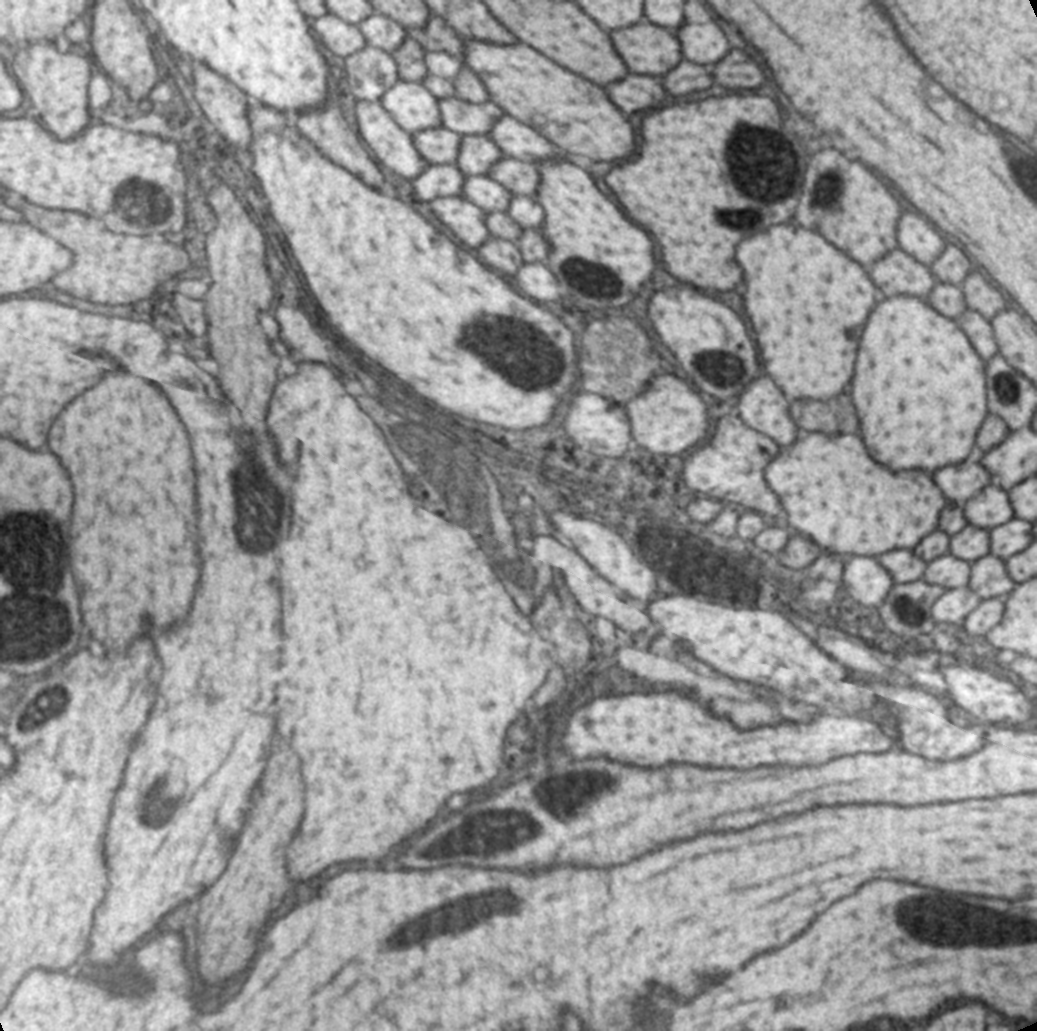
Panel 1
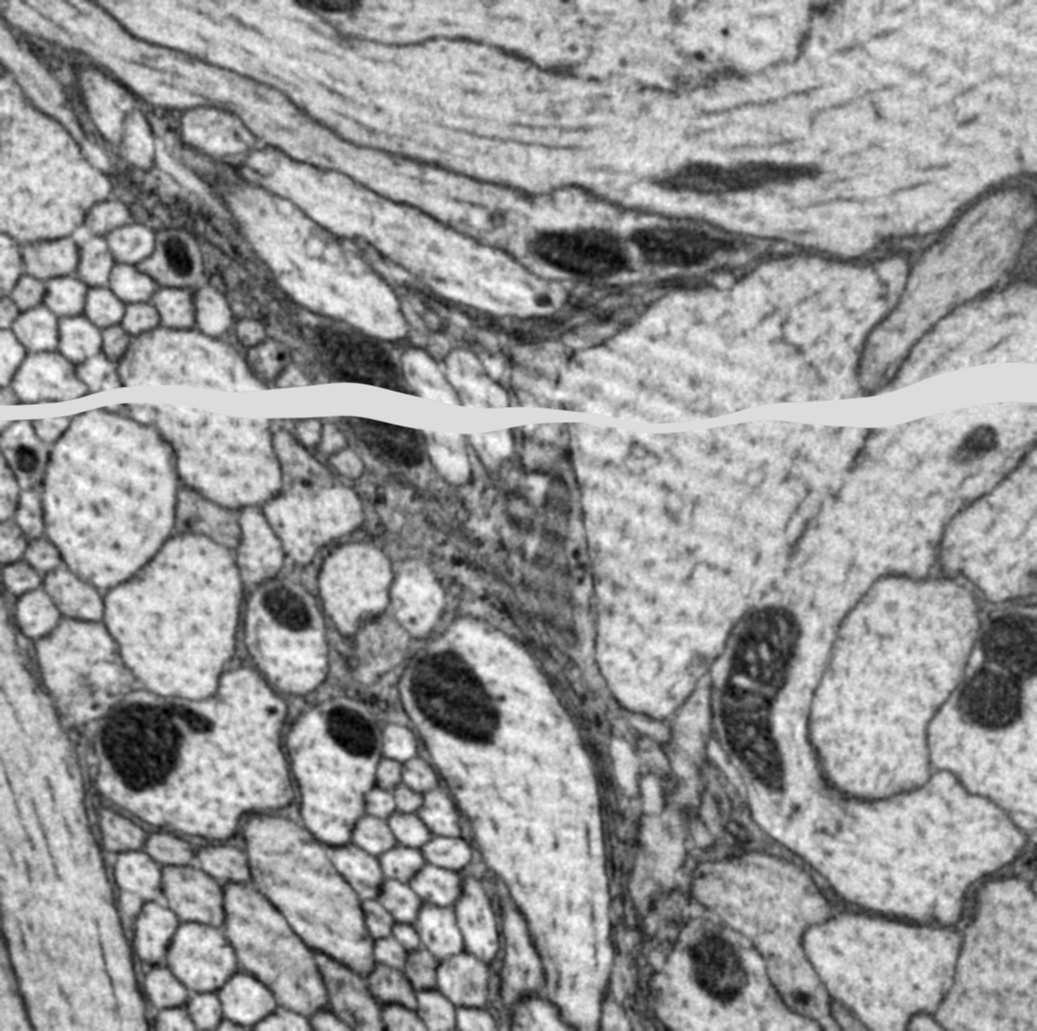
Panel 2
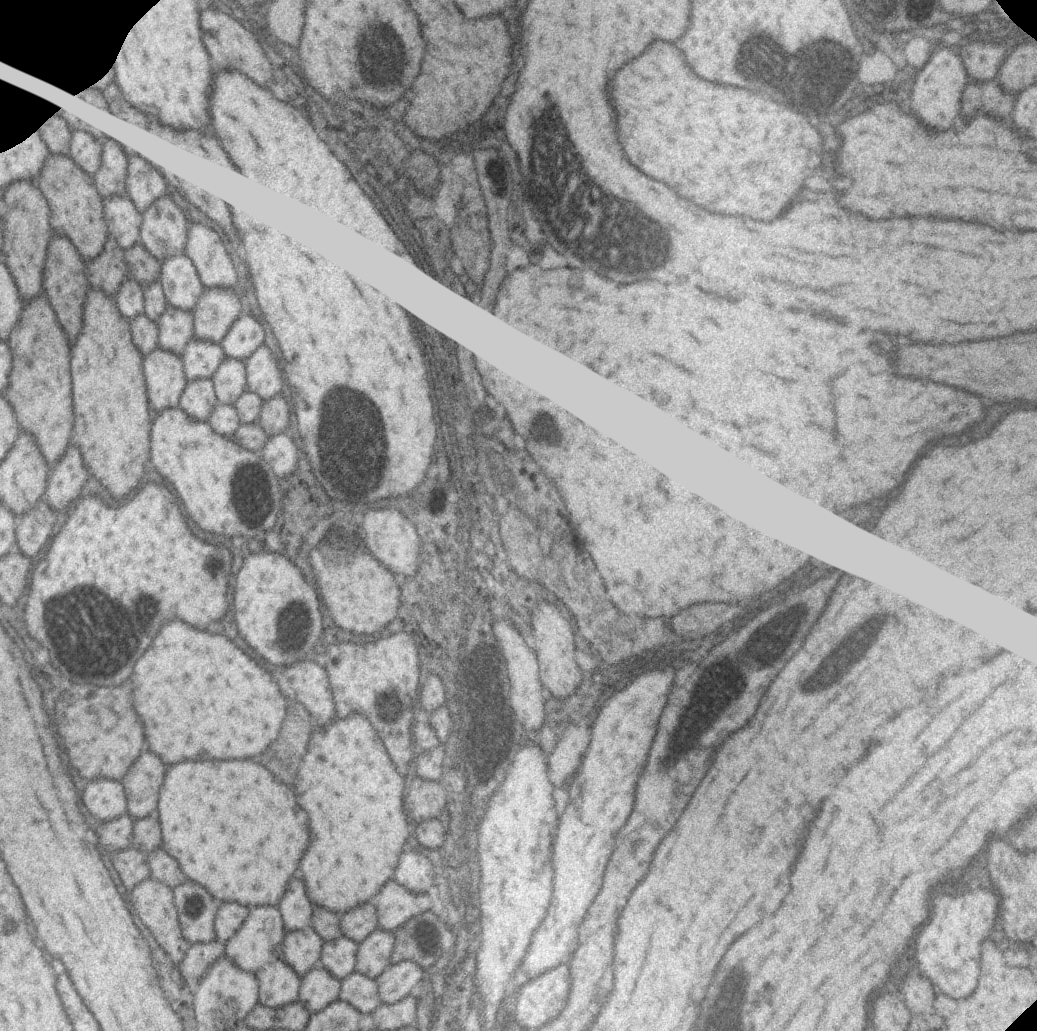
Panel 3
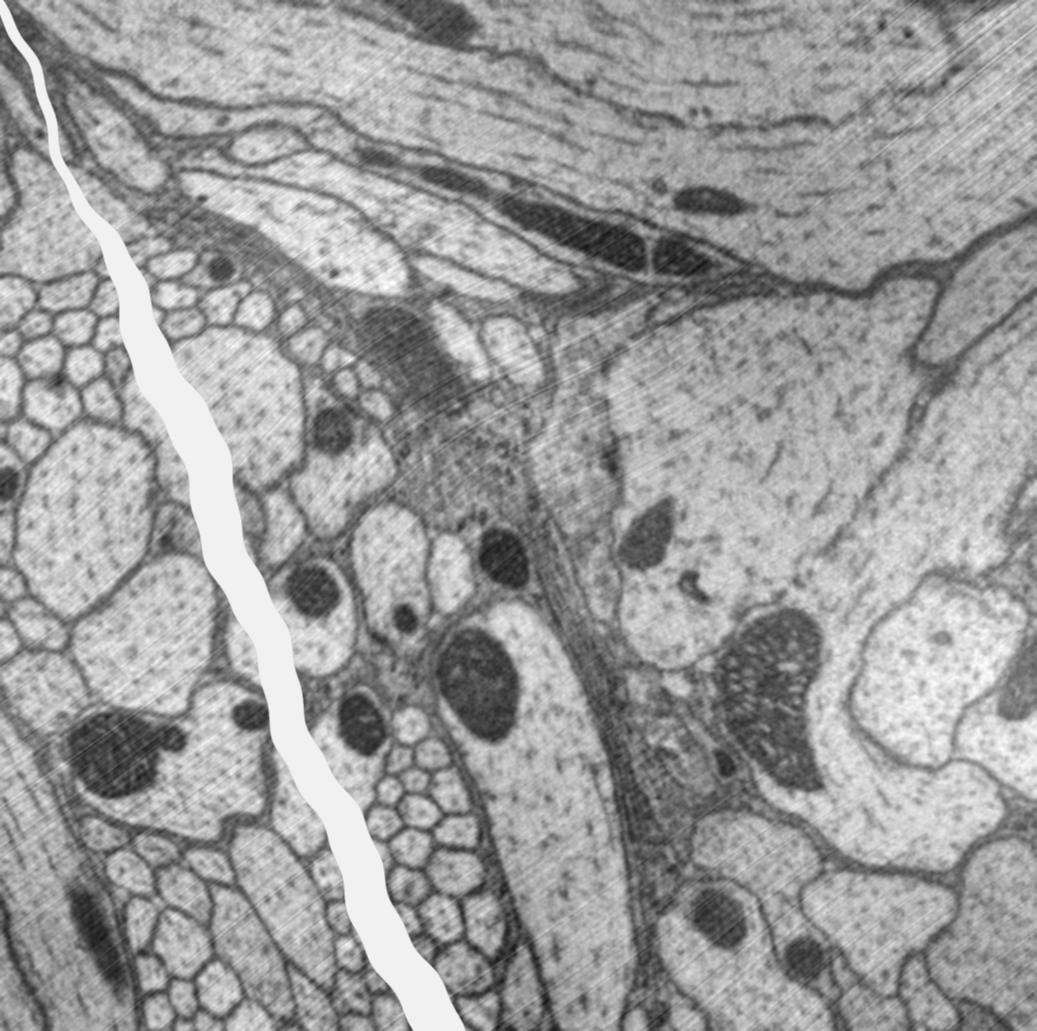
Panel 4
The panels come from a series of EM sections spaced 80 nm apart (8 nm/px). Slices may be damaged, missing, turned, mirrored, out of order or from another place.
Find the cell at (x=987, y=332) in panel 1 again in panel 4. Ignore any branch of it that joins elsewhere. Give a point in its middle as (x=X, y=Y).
(x=1, y=539)

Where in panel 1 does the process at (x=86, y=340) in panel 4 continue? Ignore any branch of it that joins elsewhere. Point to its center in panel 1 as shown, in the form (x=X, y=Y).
(x=1012, y=538)

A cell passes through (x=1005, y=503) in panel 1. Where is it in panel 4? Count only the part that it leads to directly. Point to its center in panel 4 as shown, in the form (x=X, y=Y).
(x=83, y=364)

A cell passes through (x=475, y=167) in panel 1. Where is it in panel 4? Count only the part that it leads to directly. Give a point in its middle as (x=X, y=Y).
(x=411, y=846)

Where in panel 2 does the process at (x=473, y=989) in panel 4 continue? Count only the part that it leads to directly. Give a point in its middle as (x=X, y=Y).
(x=464, y=978)

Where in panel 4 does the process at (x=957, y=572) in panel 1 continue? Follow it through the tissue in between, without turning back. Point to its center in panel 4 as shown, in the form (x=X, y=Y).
(x=169, y=294)

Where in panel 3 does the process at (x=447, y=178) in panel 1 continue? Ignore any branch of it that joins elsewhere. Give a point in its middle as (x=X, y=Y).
(x=245, y=335)

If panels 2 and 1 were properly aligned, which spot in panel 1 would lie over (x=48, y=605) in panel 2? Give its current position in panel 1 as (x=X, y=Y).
(x=910, y=250)

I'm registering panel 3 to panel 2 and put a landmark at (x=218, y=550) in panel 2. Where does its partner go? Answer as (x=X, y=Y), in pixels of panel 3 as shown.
(x=278, y=724)

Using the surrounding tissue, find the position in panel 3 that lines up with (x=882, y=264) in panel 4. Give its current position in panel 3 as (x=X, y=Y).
(x=967, y=458)

